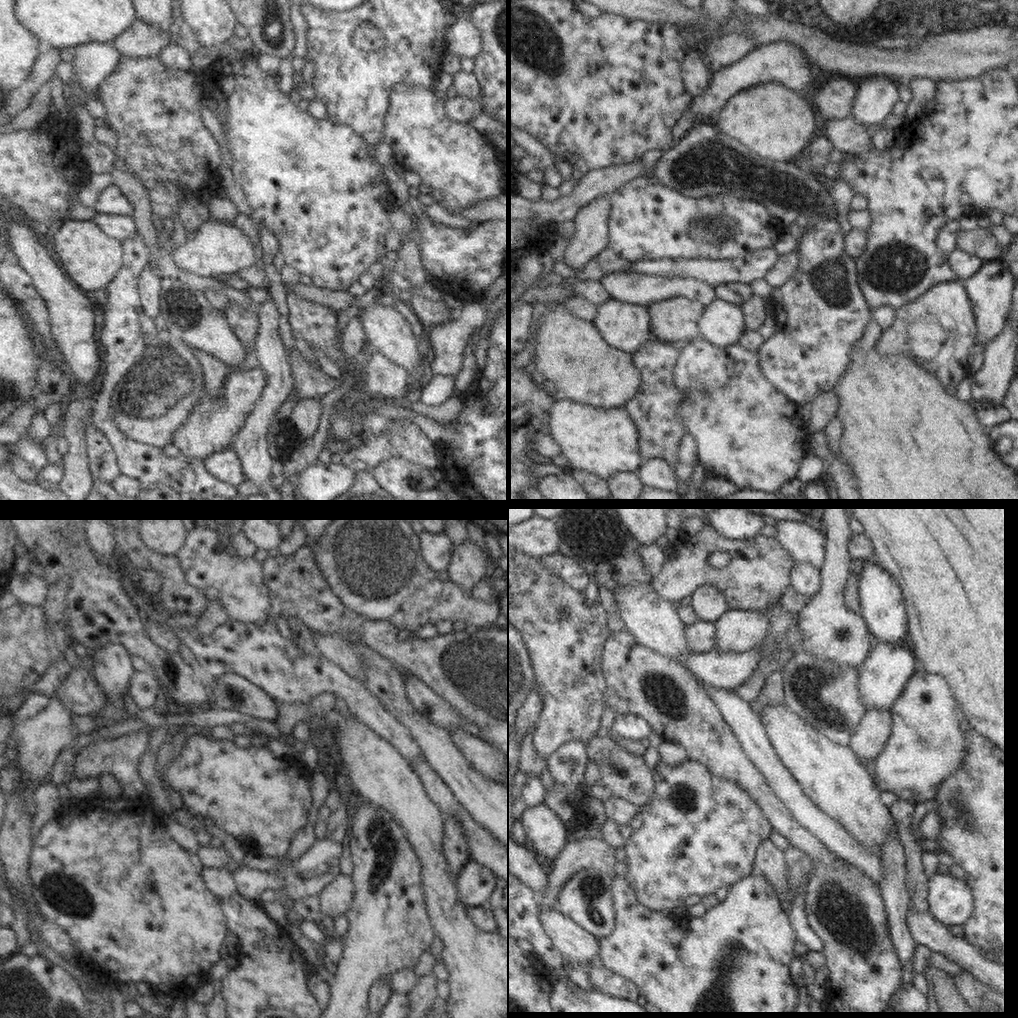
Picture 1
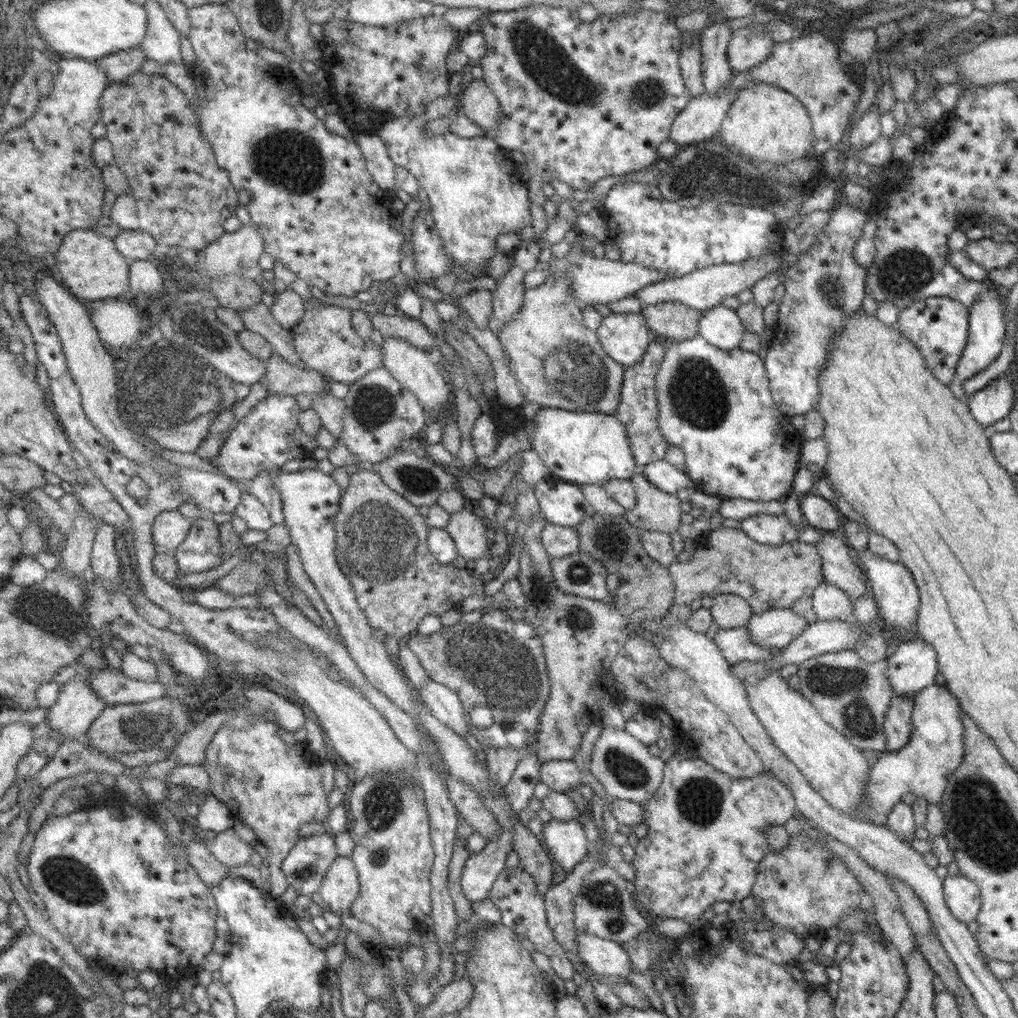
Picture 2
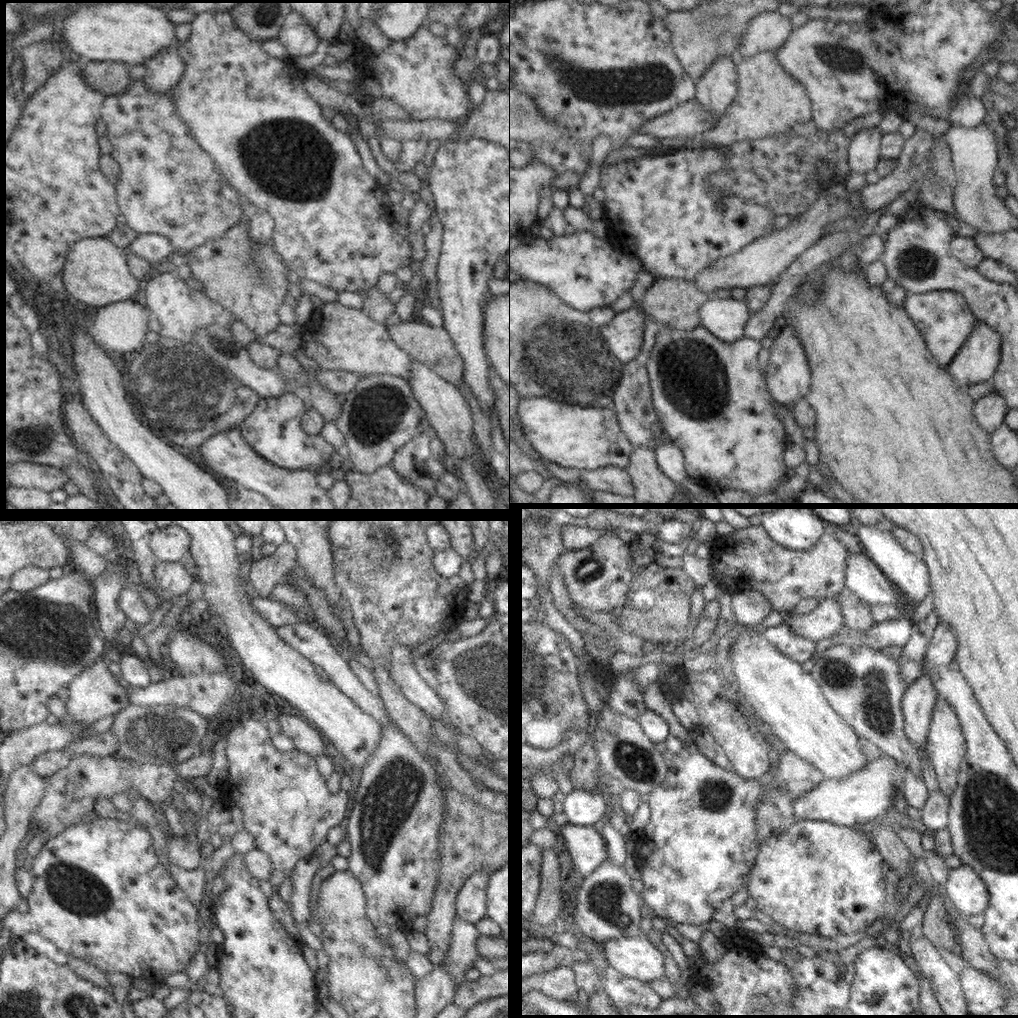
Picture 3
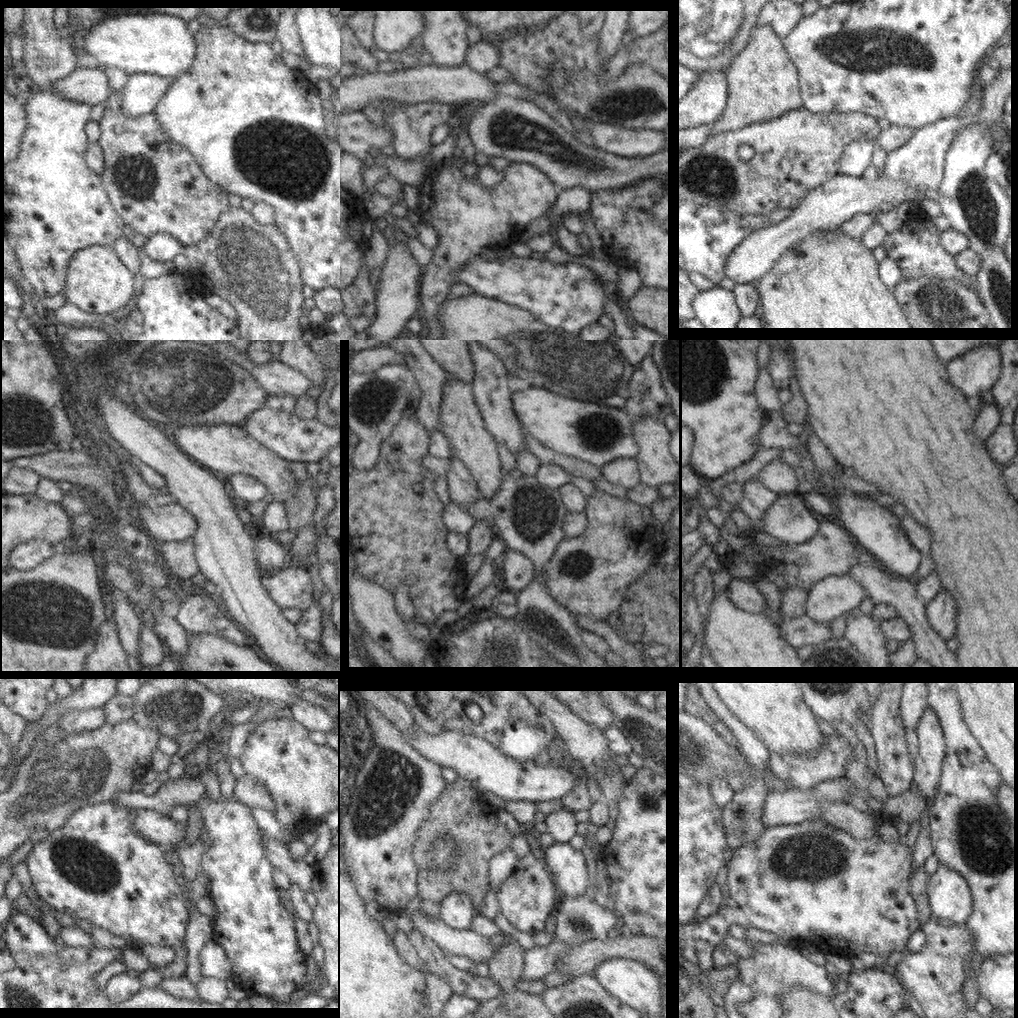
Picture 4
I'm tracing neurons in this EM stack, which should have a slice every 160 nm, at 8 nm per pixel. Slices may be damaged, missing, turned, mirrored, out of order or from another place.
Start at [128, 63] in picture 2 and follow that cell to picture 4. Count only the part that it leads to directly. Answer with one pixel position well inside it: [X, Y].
[92, 87]

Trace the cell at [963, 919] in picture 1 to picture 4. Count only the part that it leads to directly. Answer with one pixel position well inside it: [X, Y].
[949, 896]

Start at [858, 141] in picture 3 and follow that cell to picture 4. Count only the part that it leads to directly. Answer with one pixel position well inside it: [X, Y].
[858, 156]

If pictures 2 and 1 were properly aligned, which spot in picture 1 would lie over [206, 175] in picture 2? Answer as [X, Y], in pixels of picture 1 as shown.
[202, 166]

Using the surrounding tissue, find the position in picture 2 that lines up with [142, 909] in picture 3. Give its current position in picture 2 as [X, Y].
[143, 897]

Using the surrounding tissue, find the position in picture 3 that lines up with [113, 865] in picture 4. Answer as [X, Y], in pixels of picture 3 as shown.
[114, 887]

